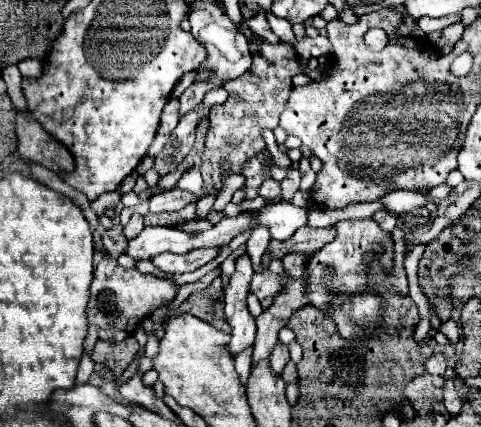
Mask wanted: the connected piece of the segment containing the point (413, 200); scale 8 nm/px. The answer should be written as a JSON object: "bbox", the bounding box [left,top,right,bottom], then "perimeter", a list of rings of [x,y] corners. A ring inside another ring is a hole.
{"bbox":[382,192,428,214],"perimeter":[[[388,192],[382,198],[384,206],[390,212],[398,212],[398,214],[412,212],[414,208],[422,208],[426,204],[426,200],[428,198],[424,198],[422,194],[416,194],[416,192]]]}

